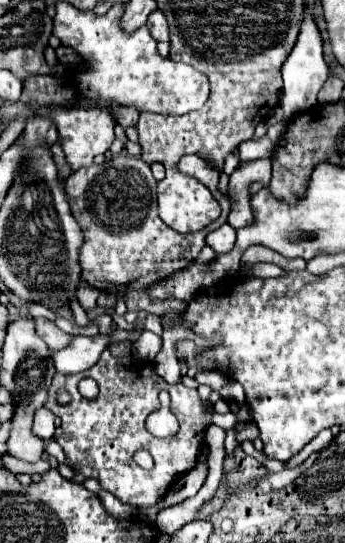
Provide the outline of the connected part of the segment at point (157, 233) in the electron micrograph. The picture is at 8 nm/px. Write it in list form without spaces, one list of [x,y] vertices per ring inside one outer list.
[[[113,156],[109,162],[81,168],[65,180],[63,188],[69,198],[71,214],[75,216],[85,236],[83,246],[79,248],[81,280],[99,292],[123,296],[129,290],[147,290],[173,272],[183,270],[197,258],[205,246],[205,236],[227,222],[229,200],[217,188],[219,172],[211,170],[201,156],[183,156],[179,168],[181,174],[193,176],[205,184],[221,204],[219,220],[199,232],[181,234],[159,218],[155,204],[157,180],[153,178],[149,164],[139,156]]]

